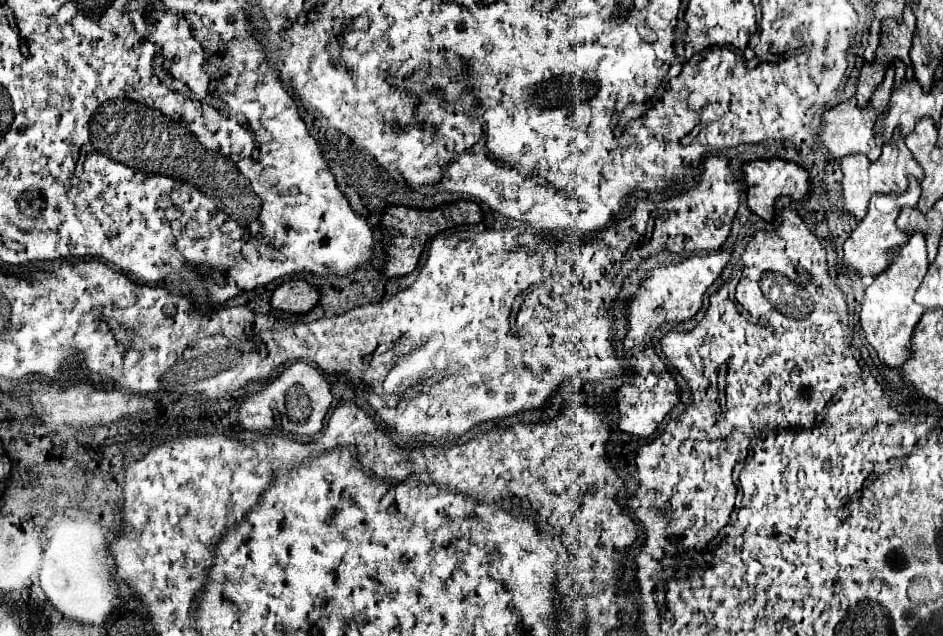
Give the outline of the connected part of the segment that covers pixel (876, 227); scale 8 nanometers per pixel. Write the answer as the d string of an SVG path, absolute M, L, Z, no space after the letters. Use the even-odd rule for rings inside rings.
M914 177L908 179L908 181L910 181L910 187L902 195L874 195L870 199L866 217L858 223L856 231L846 239L846 243L844 243L844 263L846 263L848 269L858 273L860 277L866 277L866 275L876 277L880 271L884 271L886 265L888 265L886 253L894 245L892 239L908 239L908 233L900 231L894 225L894 221L896 221L896 217L900 213L900 205L918 205L918 199L920 199L918 181Z

